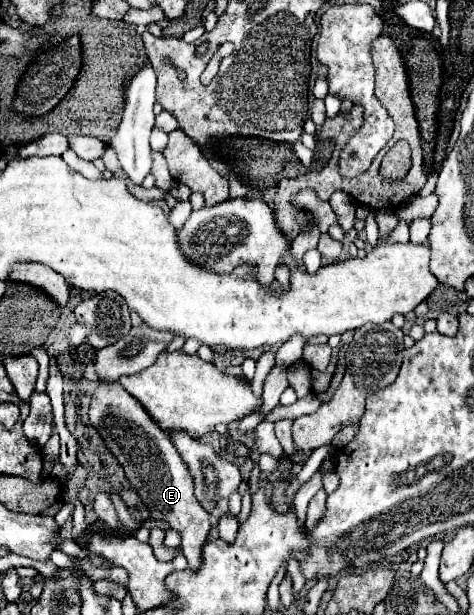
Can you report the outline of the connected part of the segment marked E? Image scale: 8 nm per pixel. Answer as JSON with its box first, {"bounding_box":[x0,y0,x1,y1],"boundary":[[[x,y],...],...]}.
{"bounding_box":[90,382,212,570],"boundary":[[[100,382],[96,392],[92,394],[90,404],[90,422],[106,440],[110,452],[122,464],[126,478],[138,490],[142,502],[150,510],[150,518],[166,520],[174,530],[180,532],[182,542],[180,548],[188,560],[192,570],[202,566],[202,546],[208,540],[212,530],[208,512],[194,498],[194,484],[188,468],[184,466],[178,450],[174,448],[170,434],[156,426],[156,422],[148,416],[142,404],[132,398],[118,382]]]}

